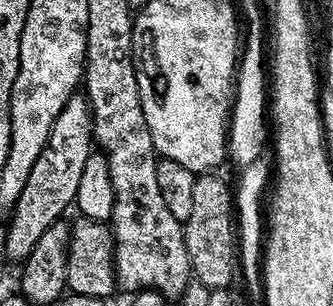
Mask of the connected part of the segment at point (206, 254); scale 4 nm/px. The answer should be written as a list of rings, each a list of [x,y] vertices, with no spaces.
[[[200,173],[194,181],[194,206],[190,217],[182,224],[188,256],[194,278],[211,289],[231,288],[232,278],[238,275],[237,216],[234,214],[234,195],[216,173]]]

